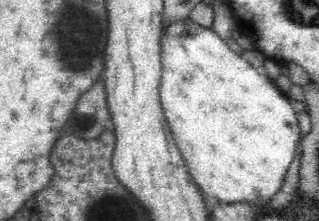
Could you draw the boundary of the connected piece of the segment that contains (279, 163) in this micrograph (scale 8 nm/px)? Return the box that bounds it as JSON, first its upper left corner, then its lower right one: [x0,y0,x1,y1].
[159,17,301,205]

